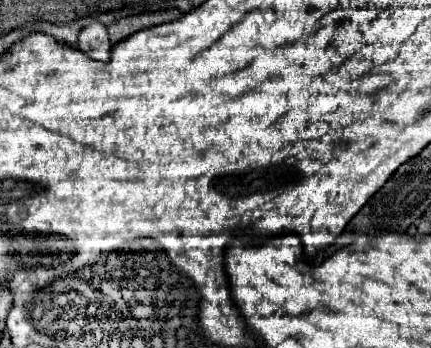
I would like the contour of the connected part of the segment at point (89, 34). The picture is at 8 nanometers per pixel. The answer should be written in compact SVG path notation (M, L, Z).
M92 21L78 35L78 49L96 61L108 61L110 47L112 43L108 39L108 31L100 21Z

